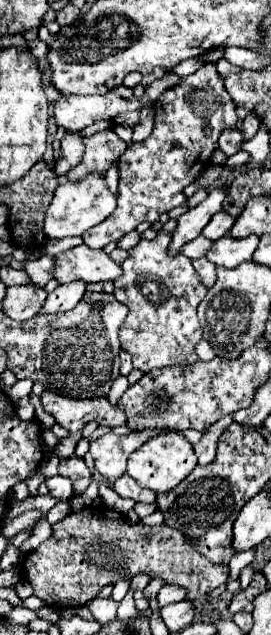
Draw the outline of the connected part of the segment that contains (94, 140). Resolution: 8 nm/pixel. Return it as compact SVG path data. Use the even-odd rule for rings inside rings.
M112 129L84 137L82 161L76 167L72 167L66 177L70 181L80 181L92 171L106 173L108 167L126 151L126 147L128 145Z

